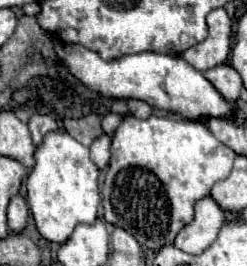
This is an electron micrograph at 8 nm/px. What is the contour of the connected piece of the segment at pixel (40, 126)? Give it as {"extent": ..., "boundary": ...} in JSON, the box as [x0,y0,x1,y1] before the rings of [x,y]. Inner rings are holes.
{"extent":[28,111,58,145],"boundary":[[[36,111],[36,113],[32,113],[32,117],[28,121],[28,129],[32,133],[32,141],[38,145],[46,133],[58,129],[58,123],[56,123],[56,119],[52,115]]]}

